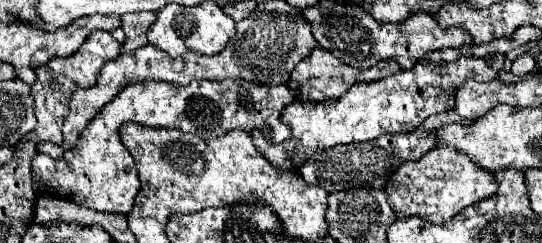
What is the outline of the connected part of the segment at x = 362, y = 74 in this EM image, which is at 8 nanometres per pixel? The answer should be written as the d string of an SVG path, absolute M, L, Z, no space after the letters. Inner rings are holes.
M315 49L309 57L305 57L301 63L297 63L297 67L291 73L291 79L287 83L287 87L291 89L293 97L297 101L311 101L311 103L321 103L327 99L337 99L341 97L345 91L349 91L349 87L353 87L355 83L363 83L363 81L379 81L387 75L399 73L401 67L397 65L397 61L381 61L381 65L375 65L373 69L353 69L351 65L345 65L341 61L337 61L337 57L333 57L329 51L325 49Z

